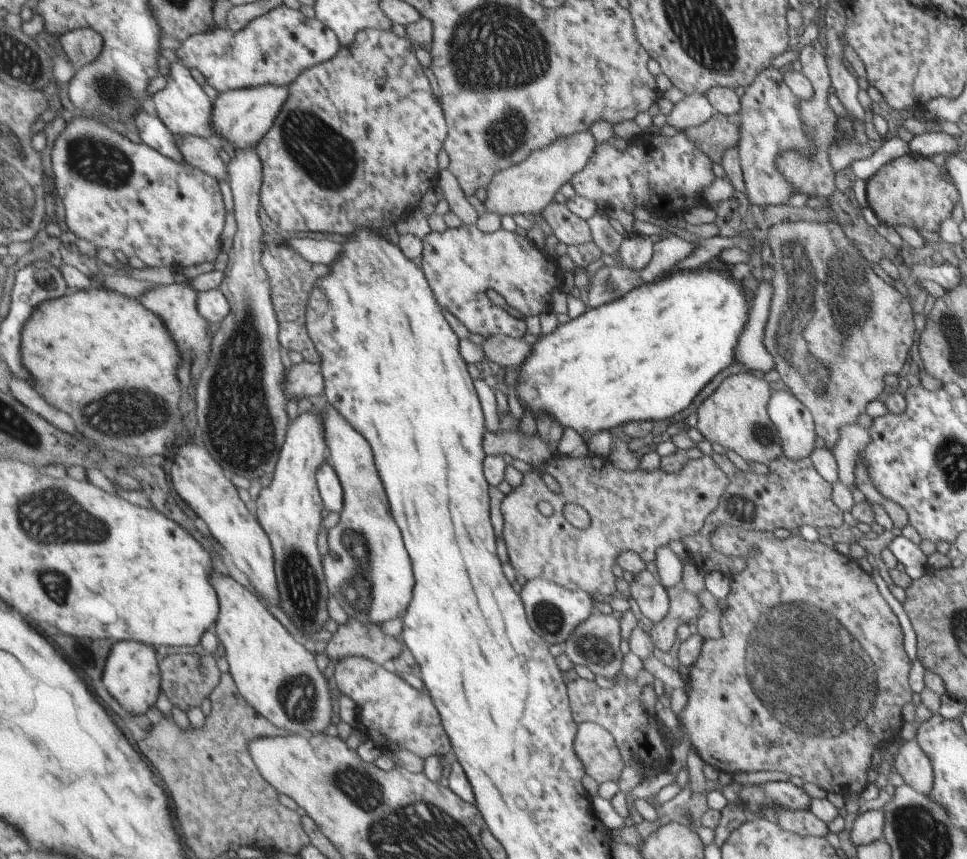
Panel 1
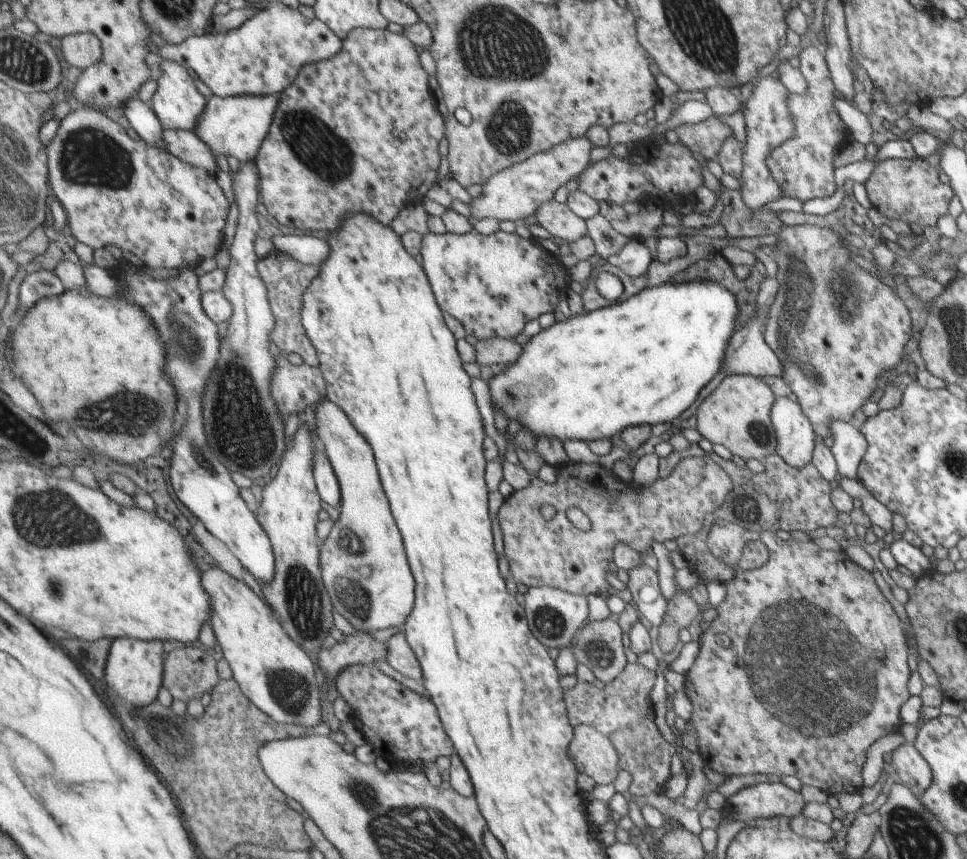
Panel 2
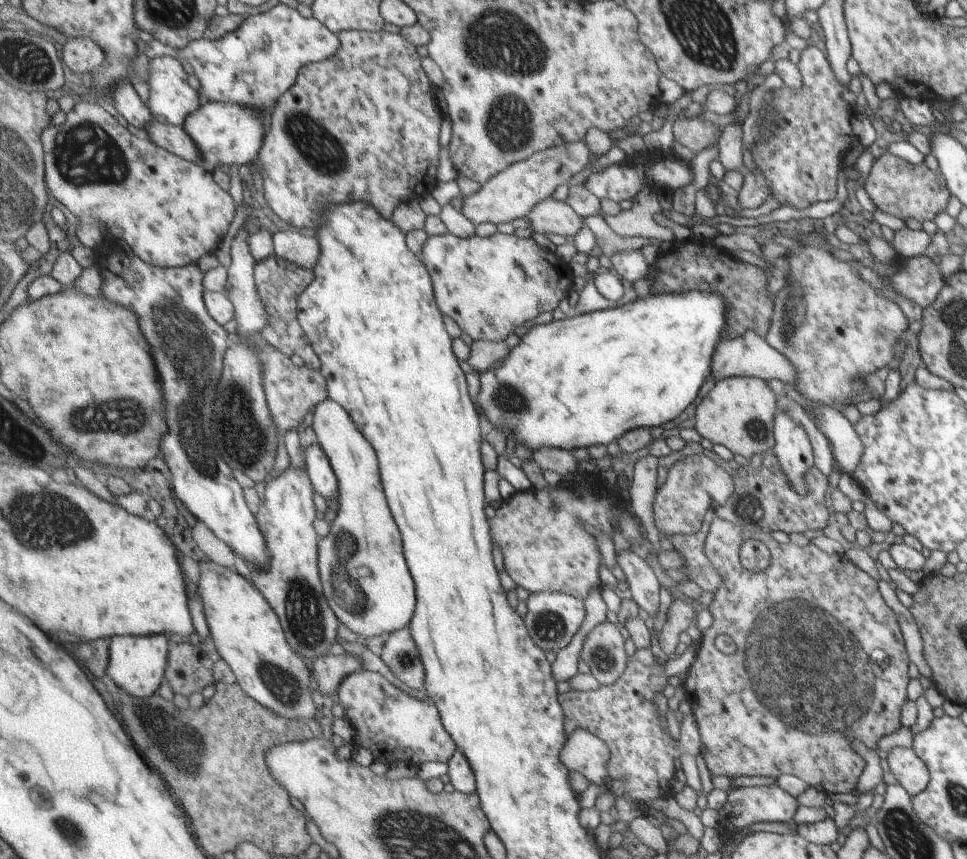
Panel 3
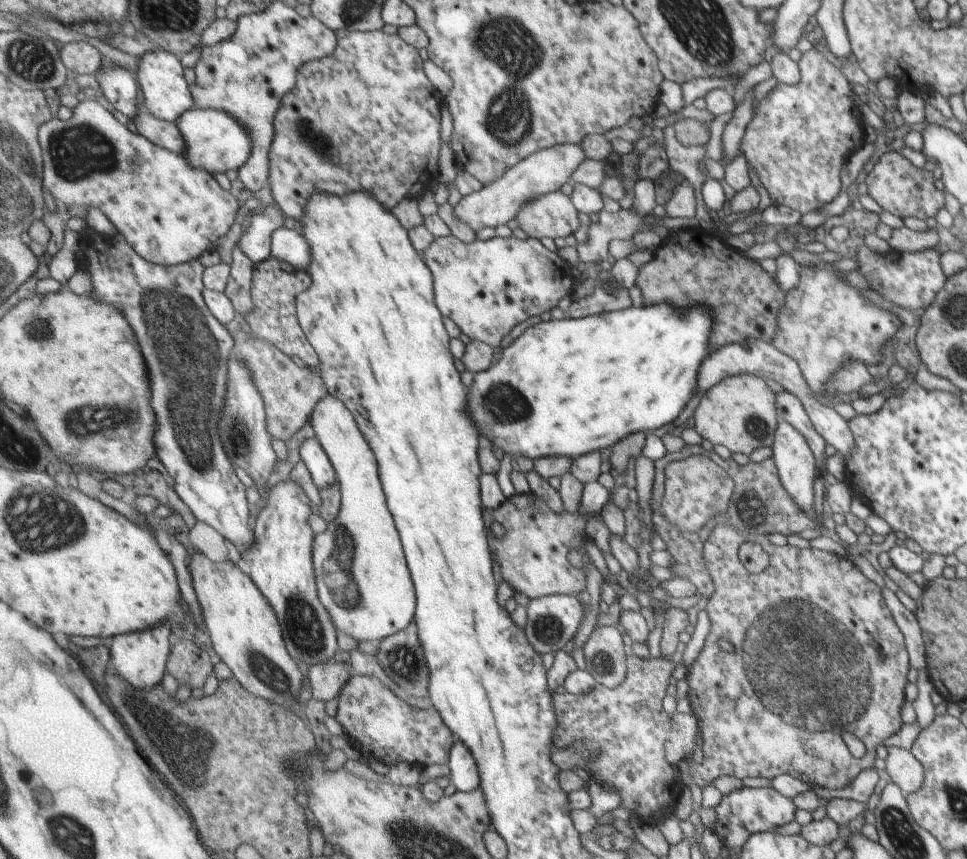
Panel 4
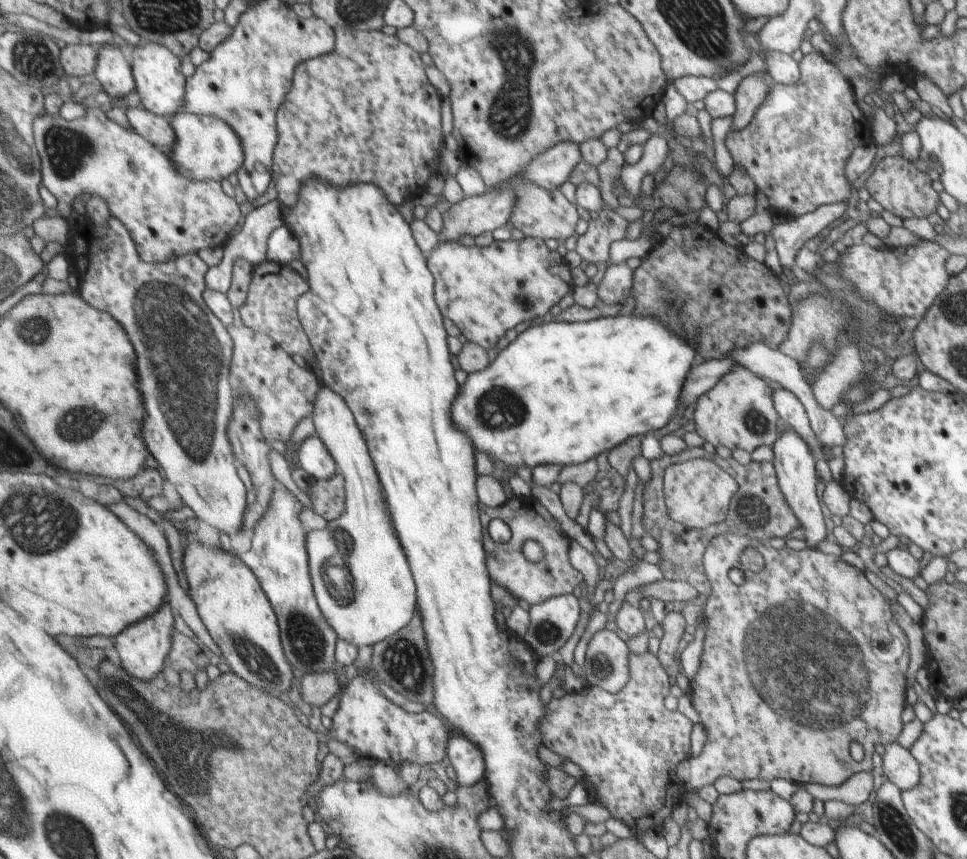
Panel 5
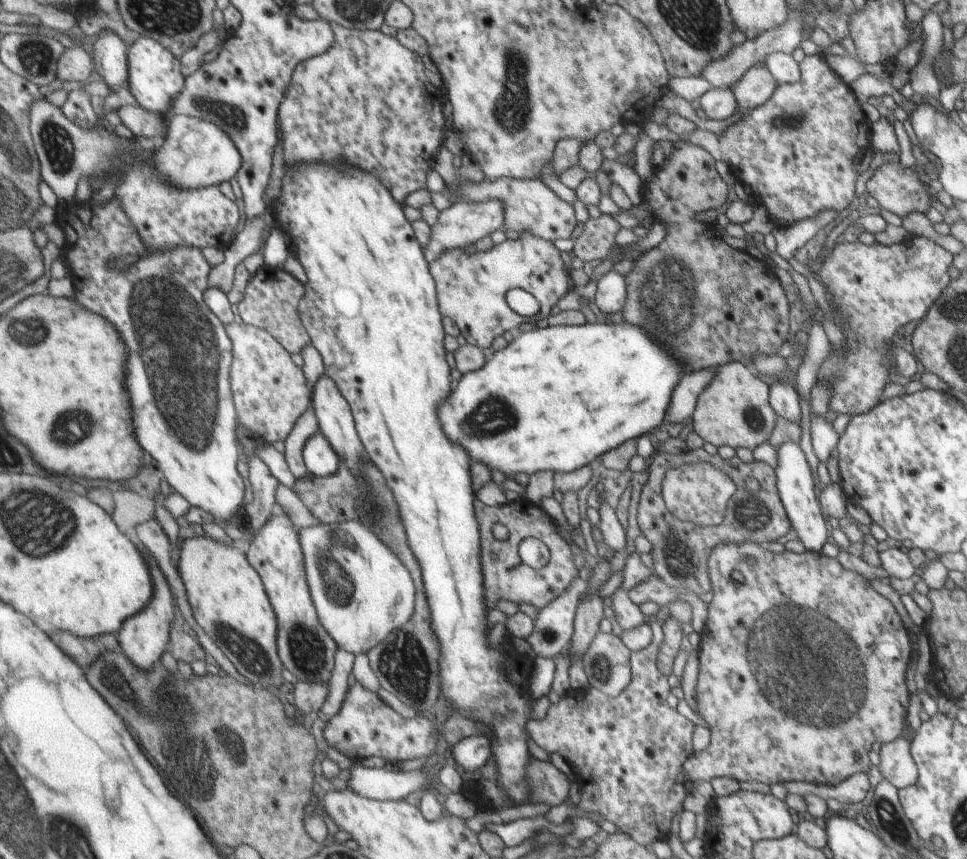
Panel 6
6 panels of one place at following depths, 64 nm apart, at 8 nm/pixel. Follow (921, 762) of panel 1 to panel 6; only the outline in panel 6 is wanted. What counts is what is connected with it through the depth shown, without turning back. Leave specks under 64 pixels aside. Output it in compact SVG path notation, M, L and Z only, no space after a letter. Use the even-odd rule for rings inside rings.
M907 731L904 735L897 735L889 744L880 744L878 756L877 770L896 789L915 782L917 769L910 755L910 734Z

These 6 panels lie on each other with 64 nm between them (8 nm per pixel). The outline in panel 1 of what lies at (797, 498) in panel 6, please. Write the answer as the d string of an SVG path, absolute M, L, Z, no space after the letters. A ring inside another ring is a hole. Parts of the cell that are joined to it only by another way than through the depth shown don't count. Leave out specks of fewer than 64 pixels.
M774 391L773 395L769 396L767 412L769 420L776 426L777 433L780 434L784 450L782 456L791 458L791 460L799 460L799 458L810 457L811 452L819 443L814 431L813 414L799 398L789 393L790 391Z

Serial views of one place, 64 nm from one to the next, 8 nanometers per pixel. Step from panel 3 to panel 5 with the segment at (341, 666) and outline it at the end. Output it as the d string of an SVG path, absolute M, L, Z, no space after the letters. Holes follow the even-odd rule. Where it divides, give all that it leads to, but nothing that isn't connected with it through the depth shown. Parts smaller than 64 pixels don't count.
M336 670L321 673L311 673L300 682L300 694L309 706L323 708L333 697L340 696L343 688Z

